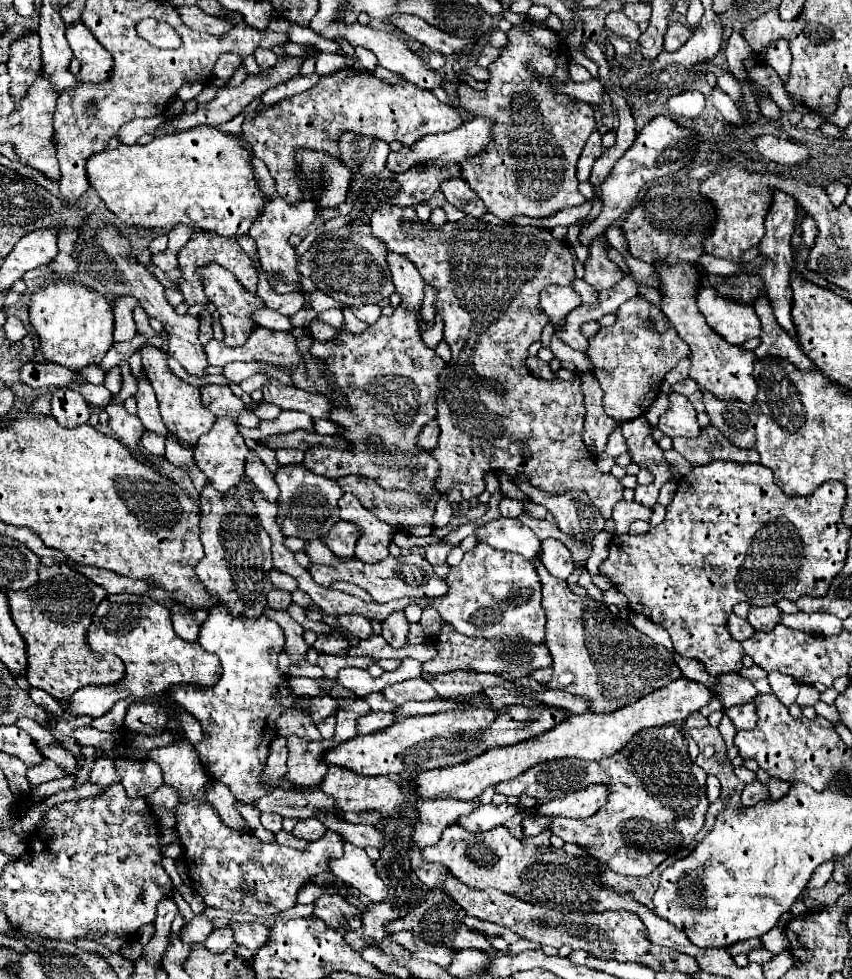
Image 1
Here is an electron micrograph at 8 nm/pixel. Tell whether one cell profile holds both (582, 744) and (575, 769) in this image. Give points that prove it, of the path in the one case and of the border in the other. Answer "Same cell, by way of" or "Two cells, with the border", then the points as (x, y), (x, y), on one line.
Two cells, with the border (498, 785), (506, 780), (513, 780), (522, 772), (532, 768), (532, 766), (537, 766), (547, 761), (554, 761), (555, 759), (579, 758), (602, 763)

